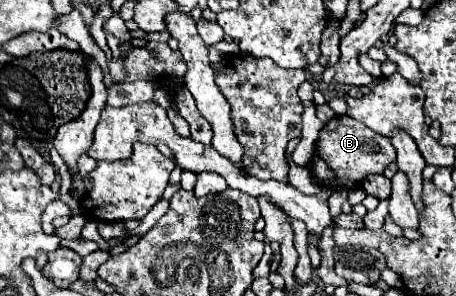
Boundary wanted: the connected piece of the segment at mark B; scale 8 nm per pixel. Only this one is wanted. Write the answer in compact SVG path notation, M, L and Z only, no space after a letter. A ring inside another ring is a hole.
M334 116L328 124L320 130L316 140L314 156L310 160L310 174L316 184L324 188L358 188L362 186L368 174L382 174L384 168L396 160L396 150L392 148L390 138L372 132L368 126L352 120L350 116Z

